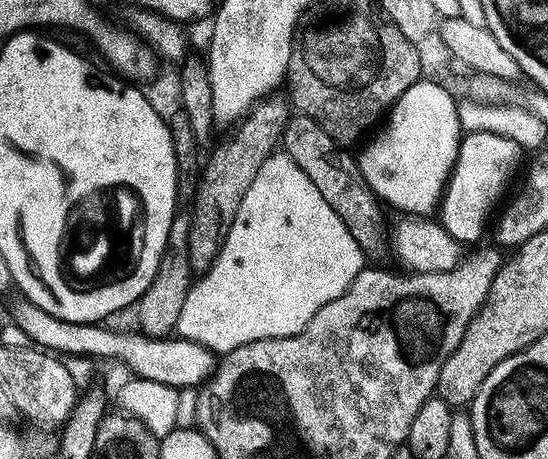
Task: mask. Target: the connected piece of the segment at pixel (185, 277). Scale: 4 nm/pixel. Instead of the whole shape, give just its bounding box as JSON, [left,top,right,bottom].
[135,210,195,338]

